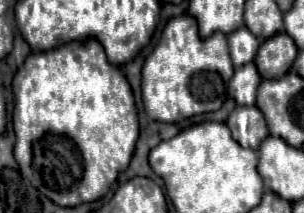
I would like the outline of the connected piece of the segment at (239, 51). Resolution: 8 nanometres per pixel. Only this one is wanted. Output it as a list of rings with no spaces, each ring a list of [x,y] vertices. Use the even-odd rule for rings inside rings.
[[[242,26],[240,30],[236,30],[234,34],[228,36],[228,46],[230,46],[230,56],[234,62],[234,68],[240,68],[242,64],[248,64],[250,60],[254,60],[260,42],[246,26]]]

